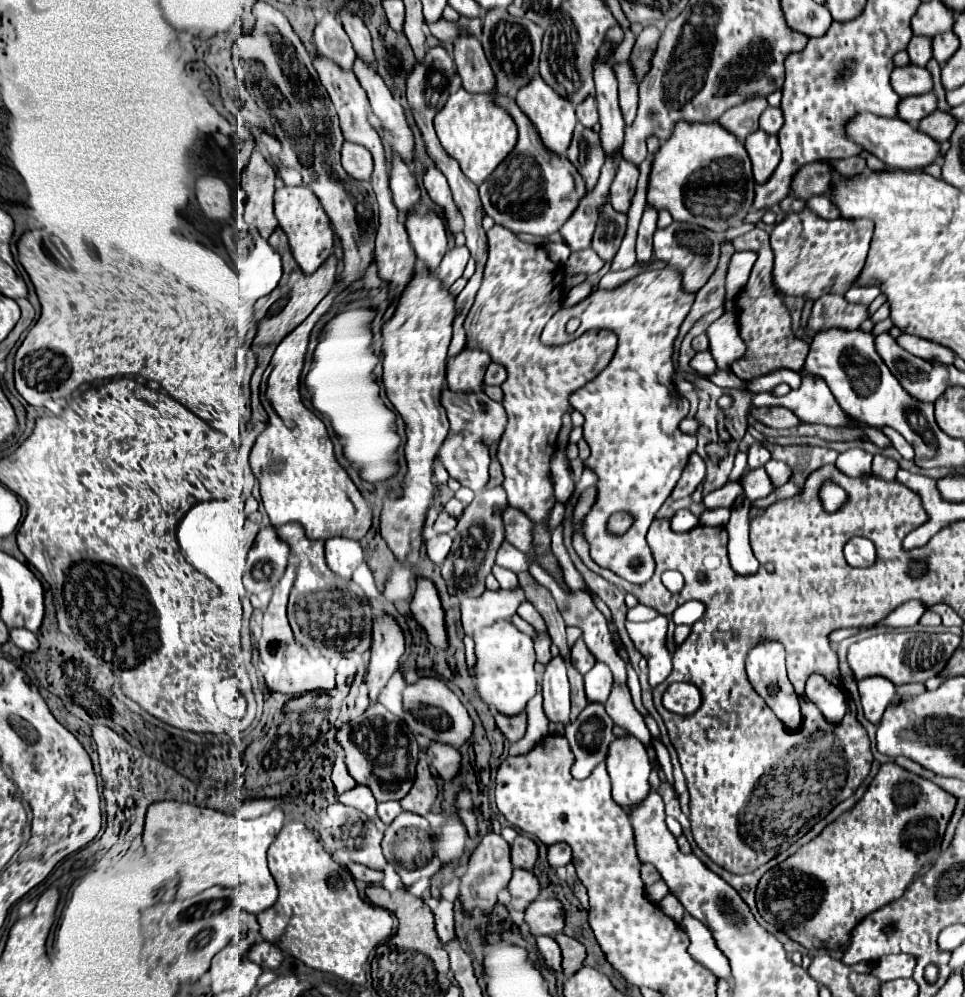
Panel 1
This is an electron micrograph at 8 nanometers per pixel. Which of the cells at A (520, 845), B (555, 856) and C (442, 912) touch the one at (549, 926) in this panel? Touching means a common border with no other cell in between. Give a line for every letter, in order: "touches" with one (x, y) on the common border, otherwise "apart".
A: apart
B: apart
C: apart

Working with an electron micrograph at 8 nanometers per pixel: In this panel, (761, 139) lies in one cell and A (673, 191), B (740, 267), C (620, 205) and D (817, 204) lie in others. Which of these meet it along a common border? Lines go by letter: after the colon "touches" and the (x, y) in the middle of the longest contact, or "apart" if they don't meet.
A: touches (751, 162)
B: apart
C: apart
D: apart

